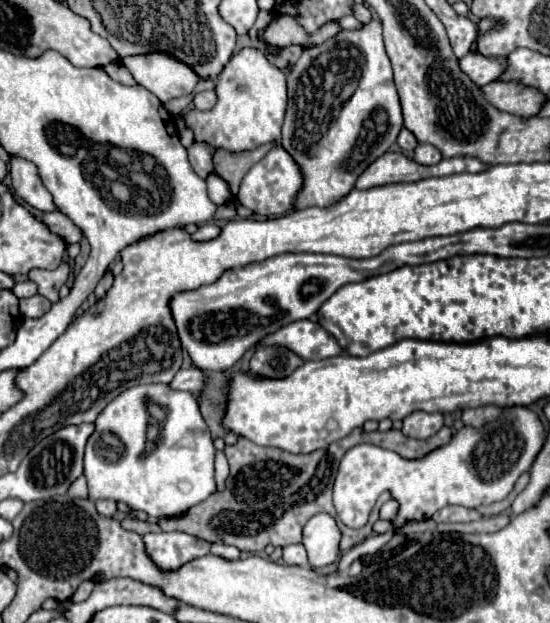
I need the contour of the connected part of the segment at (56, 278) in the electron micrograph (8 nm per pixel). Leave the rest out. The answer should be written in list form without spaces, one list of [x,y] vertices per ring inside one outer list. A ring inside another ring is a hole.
[[[62,262],[62,264],[60,264],[58,268],[54,268],[54,270],[32,268],[32,270],[28,272],[28,278],[30,278],[32,282],[36,282],[38,294],[42,294],[44,298],[48,298],[48,300],[54,304],[54,302],[60,300],[60,298],[58,298],[58,290],[60,290],[60,286],[66,282],[68,274],[70,274],[70,266],[68,266],[68,262]]]

